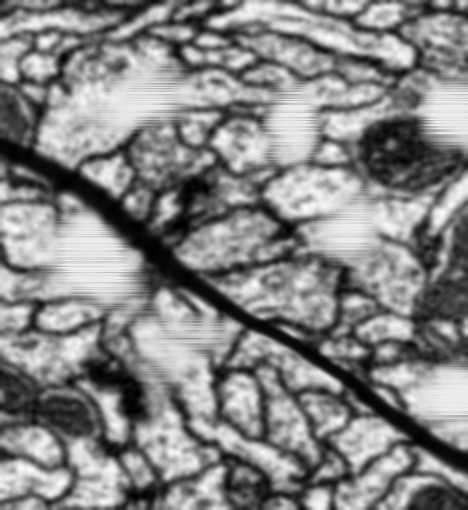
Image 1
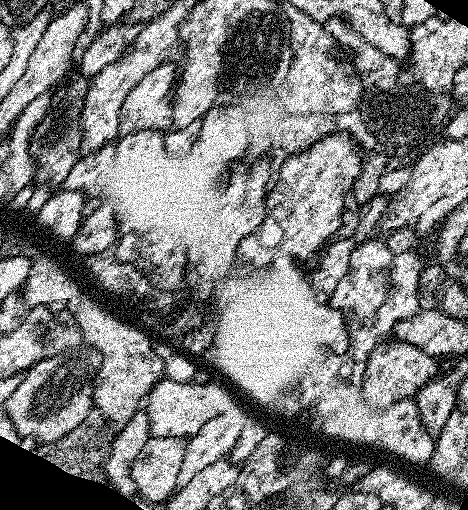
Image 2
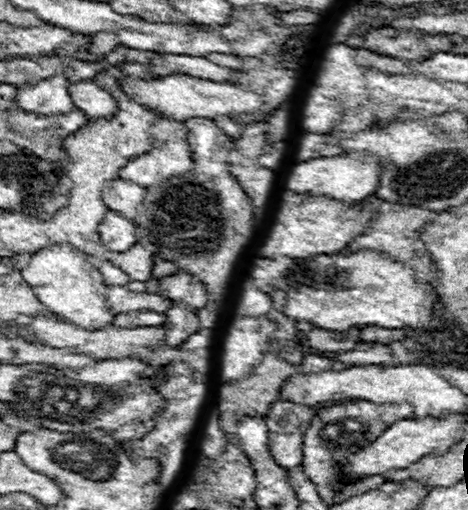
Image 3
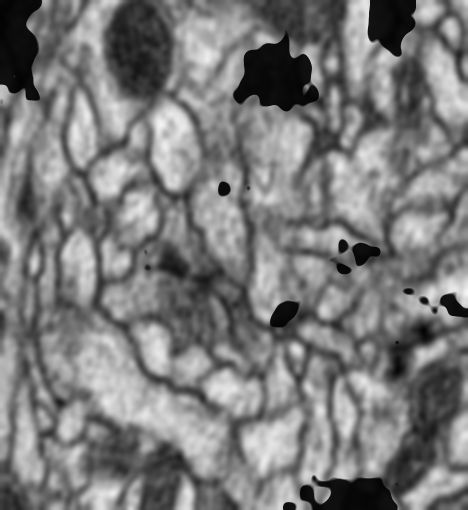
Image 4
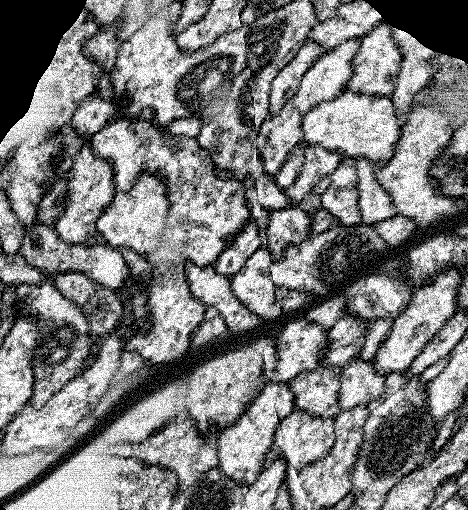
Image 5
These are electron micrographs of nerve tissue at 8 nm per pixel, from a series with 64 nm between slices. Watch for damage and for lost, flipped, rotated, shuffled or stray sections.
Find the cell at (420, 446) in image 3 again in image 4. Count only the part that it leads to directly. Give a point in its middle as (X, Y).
(456, 102)

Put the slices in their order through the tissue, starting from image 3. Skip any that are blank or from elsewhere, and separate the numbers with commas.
3, 5, 2, 4, 1

